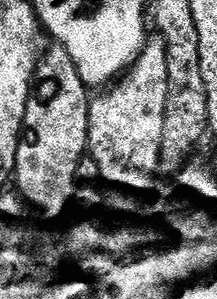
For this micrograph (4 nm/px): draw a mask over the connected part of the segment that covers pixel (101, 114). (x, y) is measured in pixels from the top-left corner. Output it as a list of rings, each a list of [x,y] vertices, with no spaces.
[[[159,38],[149,39],[133,60],[130,71],[101,92],[104,93],[88,105],[87,155],[98,162],[100,178],[105,185],[108,183],[116,188],[144,192],[152,184],[152,176],[148,172],[155,173],[160,166],[162,118],[166,114],[168,97],[163,42]]]

